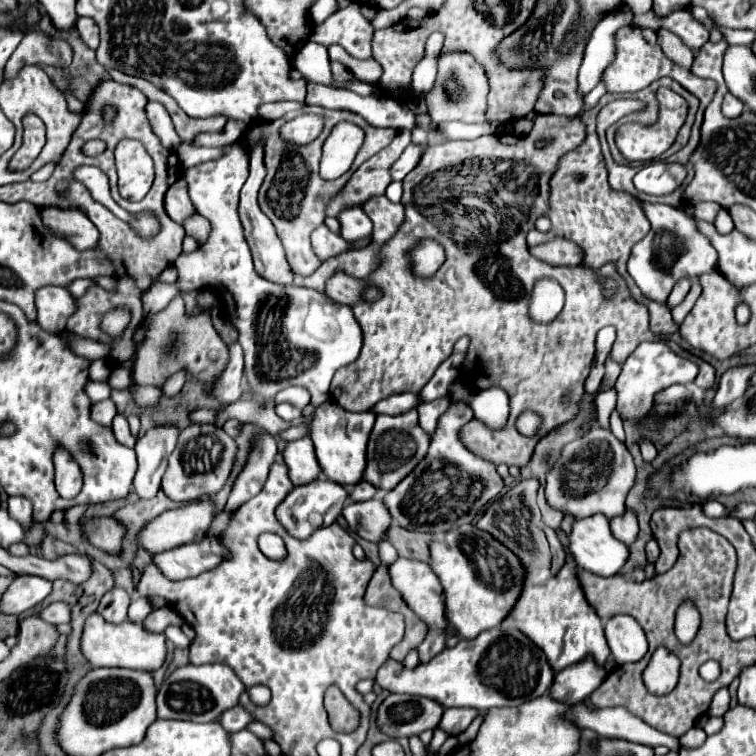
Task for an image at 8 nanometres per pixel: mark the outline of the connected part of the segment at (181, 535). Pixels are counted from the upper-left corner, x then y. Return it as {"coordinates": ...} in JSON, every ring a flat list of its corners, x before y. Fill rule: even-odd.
{"coordinates":[[210,501,186,503,178,509,164,511,138,531,138,547,156,555,198,541,206,535,214,515,216,511]]}

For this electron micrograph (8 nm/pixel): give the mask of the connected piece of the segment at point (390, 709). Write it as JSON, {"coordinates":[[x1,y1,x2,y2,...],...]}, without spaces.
{"coordinates":[[388,695,376,711,376,725,392,739,412,737,426,729,436,729,442,711,438,703,426,697]]}

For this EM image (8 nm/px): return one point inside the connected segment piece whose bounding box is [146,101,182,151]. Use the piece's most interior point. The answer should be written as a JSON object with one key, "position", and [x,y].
{"position":[160,121]}

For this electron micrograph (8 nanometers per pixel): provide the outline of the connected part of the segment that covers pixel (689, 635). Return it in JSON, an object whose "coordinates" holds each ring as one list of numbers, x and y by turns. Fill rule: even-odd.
{"coordinates":[[686,600,676,612,675,634,685,645,689,644,697,634,700,627,700,614,694,604]]}

